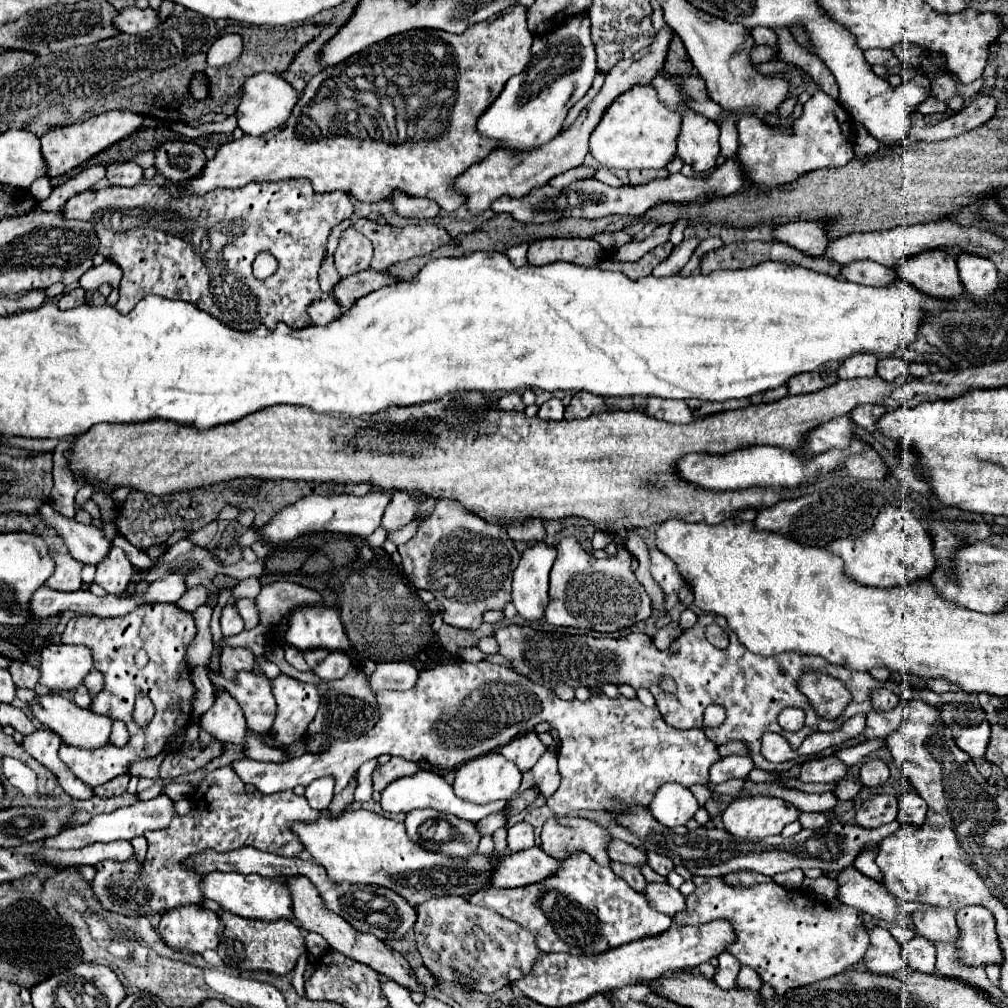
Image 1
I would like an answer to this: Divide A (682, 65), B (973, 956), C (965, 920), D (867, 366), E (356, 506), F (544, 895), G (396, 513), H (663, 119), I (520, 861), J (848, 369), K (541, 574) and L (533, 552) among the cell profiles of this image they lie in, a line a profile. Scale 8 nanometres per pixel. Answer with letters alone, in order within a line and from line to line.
A
B C
D J
E
F
G
H
I
K L

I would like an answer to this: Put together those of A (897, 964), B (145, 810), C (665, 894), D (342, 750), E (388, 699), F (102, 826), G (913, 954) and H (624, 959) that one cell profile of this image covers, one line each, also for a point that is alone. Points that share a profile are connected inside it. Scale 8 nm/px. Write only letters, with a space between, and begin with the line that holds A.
A
B F
C
D E
G
H

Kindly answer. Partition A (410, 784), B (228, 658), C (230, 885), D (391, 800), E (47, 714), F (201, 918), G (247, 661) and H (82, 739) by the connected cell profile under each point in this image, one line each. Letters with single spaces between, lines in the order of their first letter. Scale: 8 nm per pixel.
A D
B G
C
E H
F

